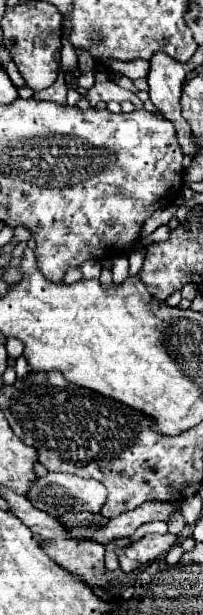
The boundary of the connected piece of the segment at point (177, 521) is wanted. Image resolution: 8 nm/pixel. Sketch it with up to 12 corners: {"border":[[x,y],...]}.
{"border":[[181,508],[168,521],[168,532],[178,534],[187,526]]}

